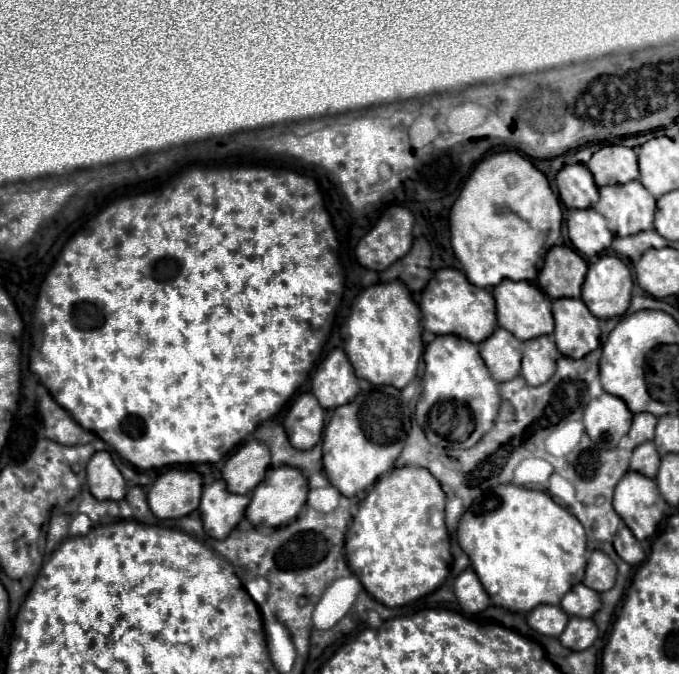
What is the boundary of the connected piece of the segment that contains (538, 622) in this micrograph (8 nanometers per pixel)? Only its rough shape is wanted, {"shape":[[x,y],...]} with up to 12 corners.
{"shape":[[537,605],[527,613],[533,631],[559,637],[569,615],[557,605]]}

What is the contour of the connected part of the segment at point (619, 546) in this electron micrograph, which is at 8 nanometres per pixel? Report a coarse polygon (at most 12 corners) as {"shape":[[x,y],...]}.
{"shape":[[625,525],[613,539],[615,551],[627,563],[645,559],[641,543]]}

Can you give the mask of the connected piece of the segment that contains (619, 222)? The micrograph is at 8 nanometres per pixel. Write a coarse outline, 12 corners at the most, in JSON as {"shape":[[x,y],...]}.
{"shape":[[639,181],[599,189],[615,235],[653,229],[655,197]]}

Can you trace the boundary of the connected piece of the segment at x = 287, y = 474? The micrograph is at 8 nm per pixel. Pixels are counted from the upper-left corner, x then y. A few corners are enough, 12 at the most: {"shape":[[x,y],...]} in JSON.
{"shape":[[269,467],[245,517],[255,527],[287,525],[303,509],[307,479]]}

